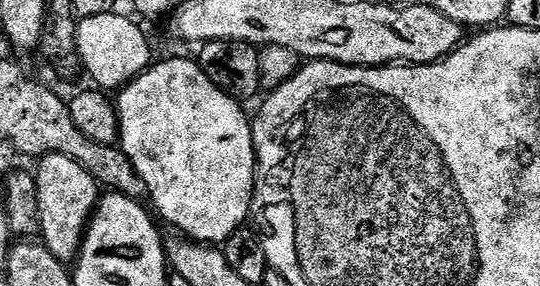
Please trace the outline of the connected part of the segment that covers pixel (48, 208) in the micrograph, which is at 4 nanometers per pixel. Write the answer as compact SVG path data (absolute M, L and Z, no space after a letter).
M58 152L40 157L38 164L41 165L35 168L35 175L39 190L40 239L45 248L55 254L55 258L63 262L76 261L85 238L85 229L97 206L99 185L92 174L79 166L79 162Z

